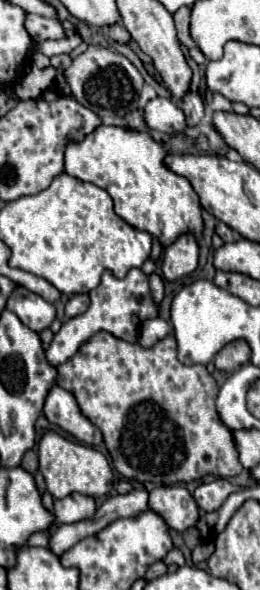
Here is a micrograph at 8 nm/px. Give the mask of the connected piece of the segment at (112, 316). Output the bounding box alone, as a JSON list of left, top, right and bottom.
[46,269,158,365]

